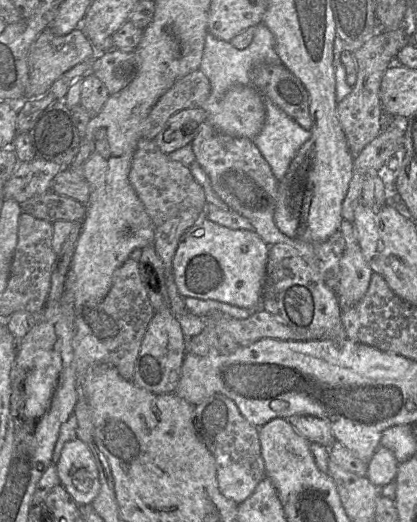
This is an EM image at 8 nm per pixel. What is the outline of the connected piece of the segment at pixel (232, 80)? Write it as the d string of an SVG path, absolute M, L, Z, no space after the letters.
M263 24L256 27L252 43L245 49L236 49L230 42L226 42L208 33L205 40L204 53L200 70L208 78L211 93L203 107L208 115L216 111L216 105L224 94L234 85L252 85L252 70L259 64L279 65L281 60L275 50L275 38L272 32Z

